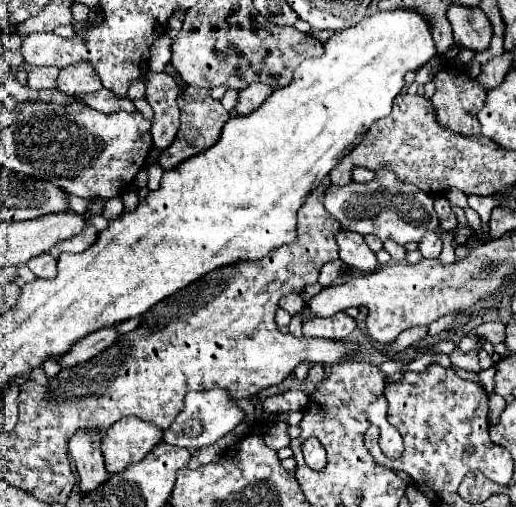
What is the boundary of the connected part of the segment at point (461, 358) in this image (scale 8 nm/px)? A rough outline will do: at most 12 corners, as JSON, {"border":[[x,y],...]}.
{"border":[[461,349],[451,353],[451,363],[459,369],[481,371],[477,351]]}

